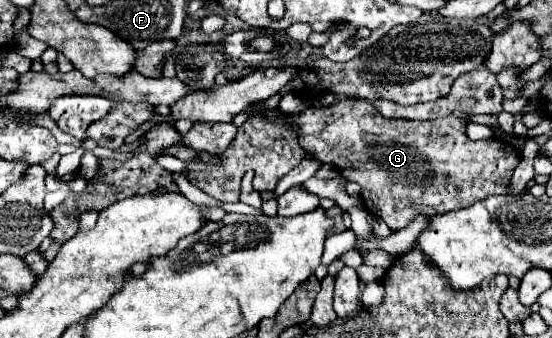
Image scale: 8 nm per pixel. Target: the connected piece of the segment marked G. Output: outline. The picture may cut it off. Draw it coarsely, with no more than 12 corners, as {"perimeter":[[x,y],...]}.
{"perimeter":[[368,100],[288,116],[390,230],[510,194],[520,150]]}

